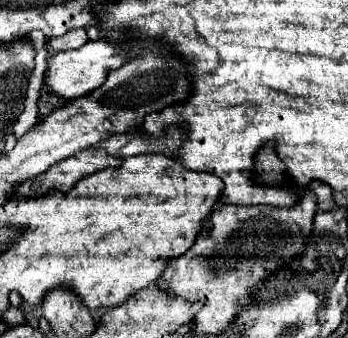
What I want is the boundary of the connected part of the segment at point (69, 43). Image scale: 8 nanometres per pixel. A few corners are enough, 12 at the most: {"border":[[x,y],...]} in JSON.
{"border":[[85,28],[51,38],[55,52],[79,48],[89,40]]}

